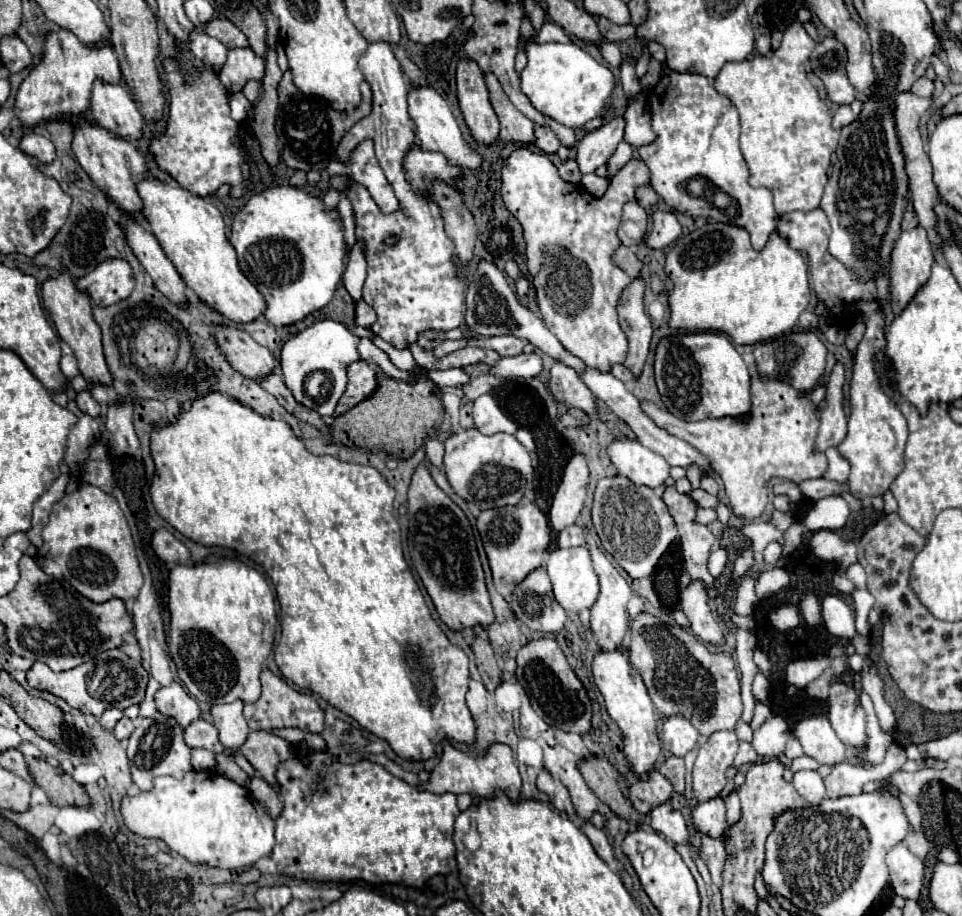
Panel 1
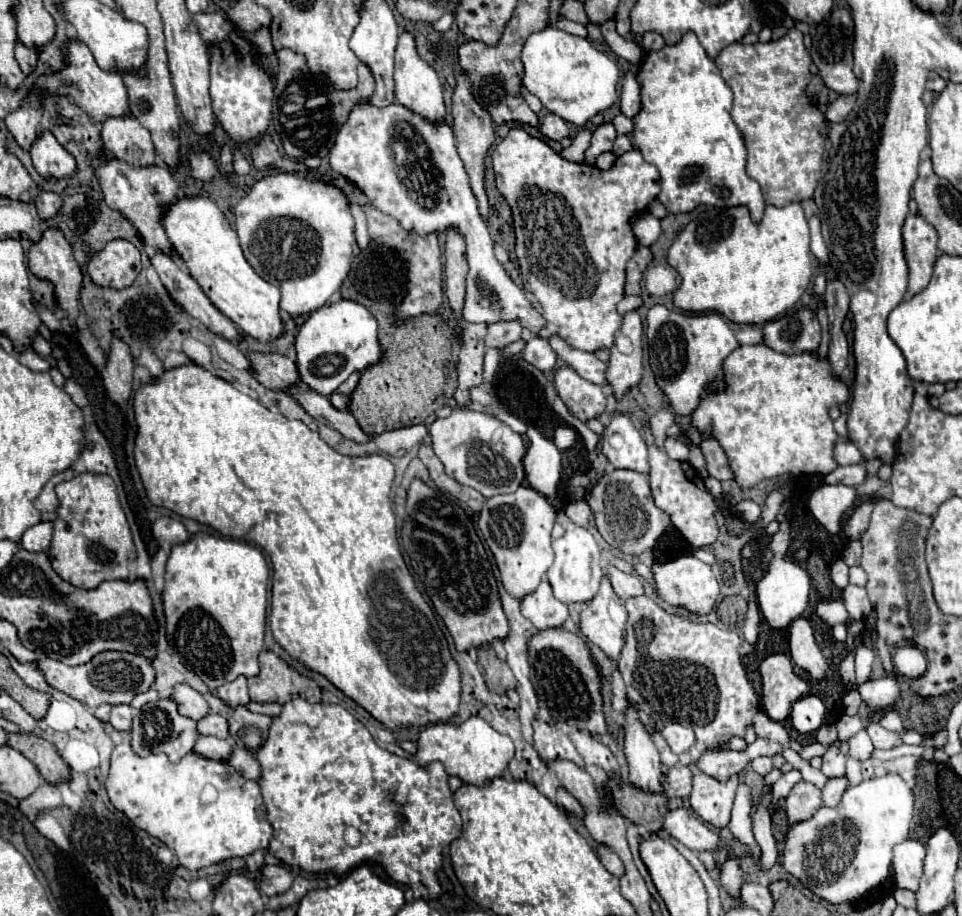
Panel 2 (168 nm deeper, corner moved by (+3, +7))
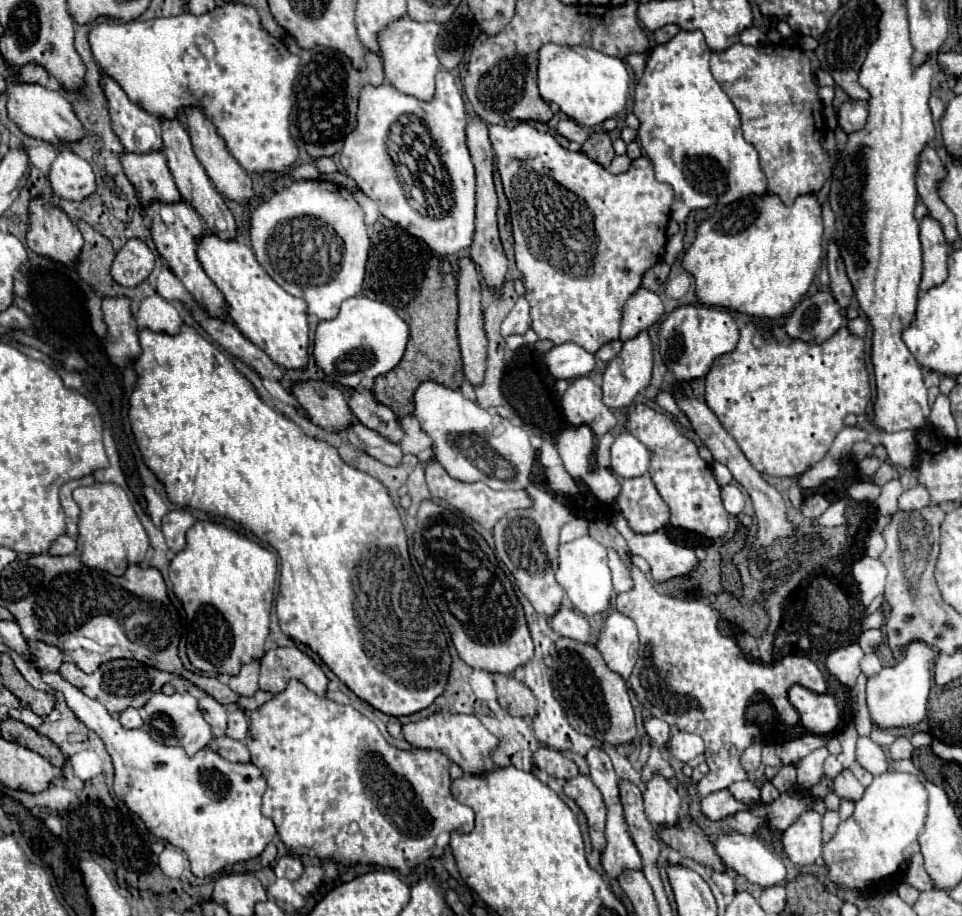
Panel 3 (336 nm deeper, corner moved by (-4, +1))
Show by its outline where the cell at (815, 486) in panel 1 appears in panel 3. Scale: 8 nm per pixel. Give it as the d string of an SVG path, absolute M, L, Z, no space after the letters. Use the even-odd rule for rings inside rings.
M883 461L883 463L881 463L881 469L879 469L879 471L875 473L875 477L873 477L873 483L877 483L877 485L885 485L885 483L891 481L891 479L899 479L897 467L891 465L889 461Z

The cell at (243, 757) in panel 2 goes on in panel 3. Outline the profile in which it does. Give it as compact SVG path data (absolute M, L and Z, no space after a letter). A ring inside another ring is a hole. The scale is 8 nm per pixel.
M221 735L221 737L215 737L209 747L213 751L217 751L221 757L225 757L227 761L235 761L235 763L249 763L249 751L245 747L245 743L241 741L235 741L227 735Z

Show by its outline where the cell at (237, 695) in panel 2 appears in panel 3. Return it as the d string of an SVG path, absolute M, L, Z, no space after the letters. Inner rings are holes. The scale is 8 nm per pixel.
M253 659L253 663L247 663L245 667L241 667L241 671L237 675L231 675L229 677L229 687L239 693L239 695L253 695L259 685L257 685L257 679L259 679L259 659Z

